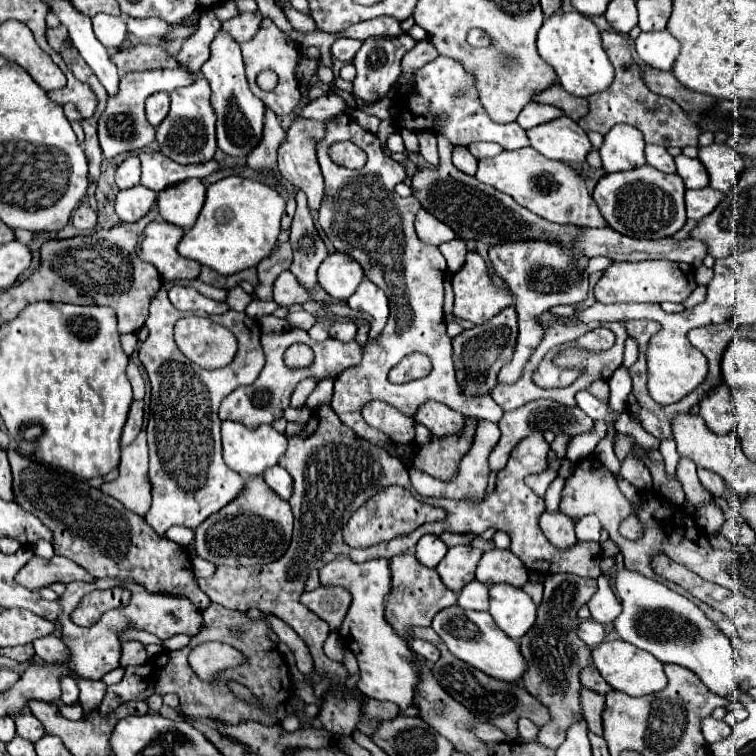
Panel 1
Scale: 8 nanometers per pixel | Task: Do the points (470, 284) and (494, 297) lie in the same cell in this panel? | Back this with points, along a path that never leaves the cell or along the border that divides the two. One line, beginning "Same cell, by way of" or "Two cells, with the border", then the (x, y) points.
Same cell, by way of (481, 290)

